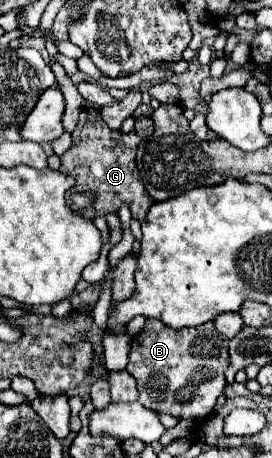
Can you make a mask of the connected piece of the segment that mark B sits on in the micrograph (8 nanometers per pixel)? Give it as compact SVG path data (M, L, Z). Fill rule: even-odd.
M148 319L144 331L132 339L130 363L126 371L136 377L140 393L138 401L146 409L184 419L198 419L208 417L216 405L216 399L222 395L228 361L228 339L216 331L212 321L200 327L174 331L160 321Z

